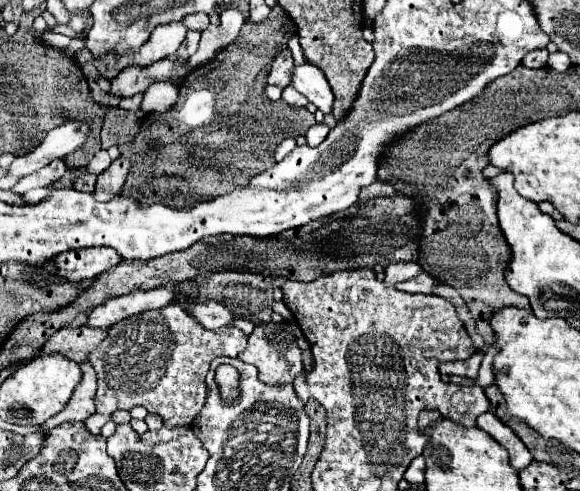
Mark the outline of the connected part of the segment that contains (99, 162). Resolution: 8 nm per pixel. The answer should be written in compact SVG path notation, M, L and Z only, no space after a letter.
M100 150L98 154L96 154L96 158L92 158L92 162L88 164L88 172L90 174L94 174L94 176L98 176L98 174L102 174L106 168L110 166L110 156L108 156L108 152L106 150Z

